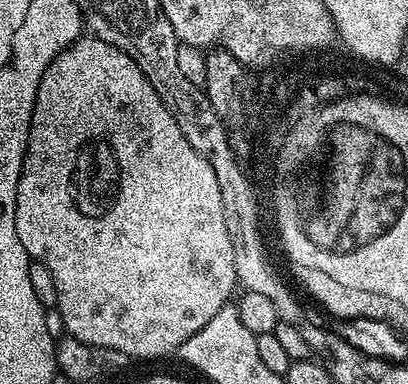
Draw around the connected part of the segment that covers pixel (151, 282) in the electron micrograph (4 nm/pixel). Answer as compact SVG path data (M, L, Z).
M92 35L78 37L73 44L66 47L49 64L47 71L43 71L43 79L39 79L39 91L35 95L35 107L29 124L29 142L25 148L25 162L21 168L21 179L17 188L17 230L19 231L19 243L23 243L29 258L43 263L43 267L47 267L47 271L51 271L51 279L55 279L55 291L57 292L55 308L62 313L65 324L64 332L88 345L119 351L129 359L133 359L133 357L165 357L168 353L176 354L181 345L187 343L187 339L191 339L191 335L195 335L195 331L199 331L199 327L207 327L207 323L211 323L211 319L215 315L219 315L223 306L230 304L232 297L229 296L232 295L233 288L236 290L239 285L235 271L235 251L231 247L231 235L227 235L227 223L223 219L223 195L219 195L219 182L215 180L215 171L211 167L208 156L195 151L195 147L191 147L191 143L187 143L187 135L183 135L179 123L173 117L173 112L163 103L163 99L157 94L155 87L151 87L147 75L143 75L143 71L133 62L133 58L127 56L123 51L119 51L119 47L115 47L111 43L103 43L103 39Z

